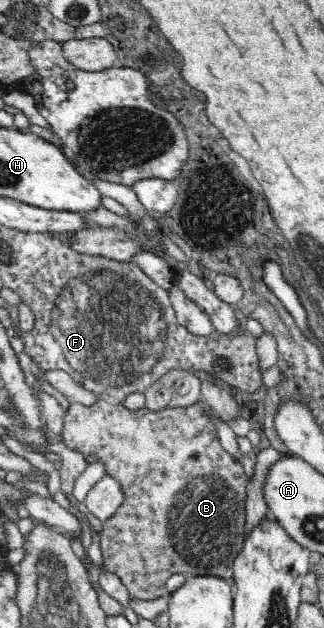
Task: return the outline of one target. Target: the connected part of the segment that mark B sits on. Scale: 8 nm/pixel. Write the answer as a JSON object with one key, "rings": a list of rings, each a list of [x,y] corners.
{"rings":[[[107,399],[97,400],[92,406],[70,402],[68,410],[65,411],[62,432],[64,444],[84,455],[94,454],[97,462],[101,462],[105,467],[105,474],[120,482],[122,493],[126,497],[124,504],[116,510],[116,514],[102,523],[100,547],[105,570],[118,575],[132,597],[140,600],[156,600],[156,598],[166,595],[168,593],[165,585],[166,580],[174,573],[184,573],[188,576],[218,576],[225,579],[233,576],[232,564],[234,564],[238,552],[242,550],[247,534],[247,522],[245,521],[247,478],[242,463],[223,449],[216,430],[216,423],[212,421],[212,413],[208,411],[208,408],[209,406],[201,399],[185,407],[177,406],[161,411],[152,411],[145,406],[132,411],[126,408],[123,403]]]}

